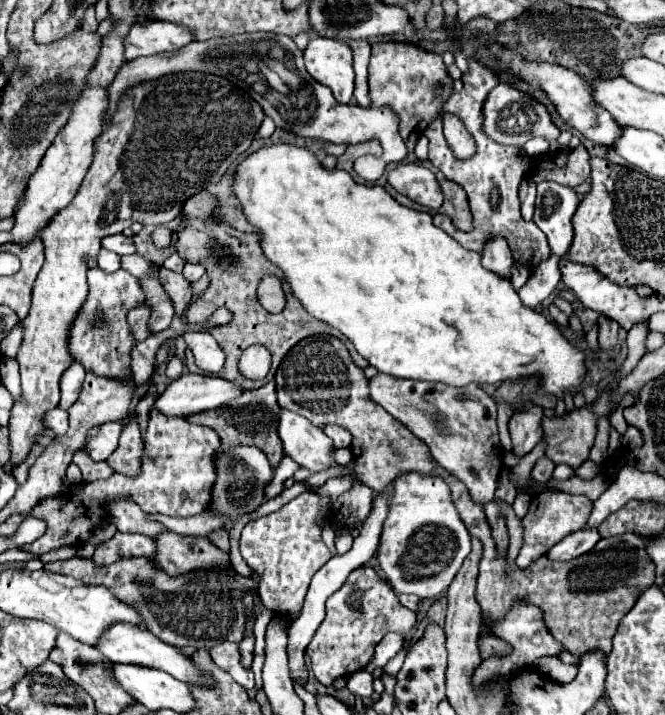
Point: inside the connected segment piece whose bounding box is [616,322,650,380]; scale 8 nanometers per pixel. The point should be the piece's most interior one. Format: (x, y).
(636, 340)

